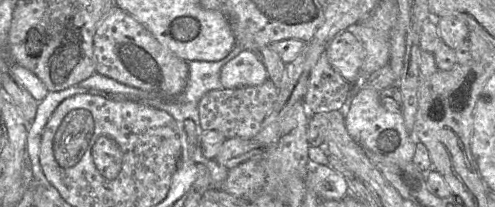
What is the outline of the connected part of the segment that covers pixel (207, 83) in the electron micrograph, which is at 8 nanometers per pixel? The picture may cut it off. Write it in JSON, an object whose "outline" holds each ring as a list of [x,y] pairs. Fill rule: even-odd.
{"outline":[[[234,46],[227,57],[219,61],[192,61],[189,65],[188,83],[180,95],[182,102],[198,103],[209,91],[223,89],[220,74],[223,66],[244,51]]]}

